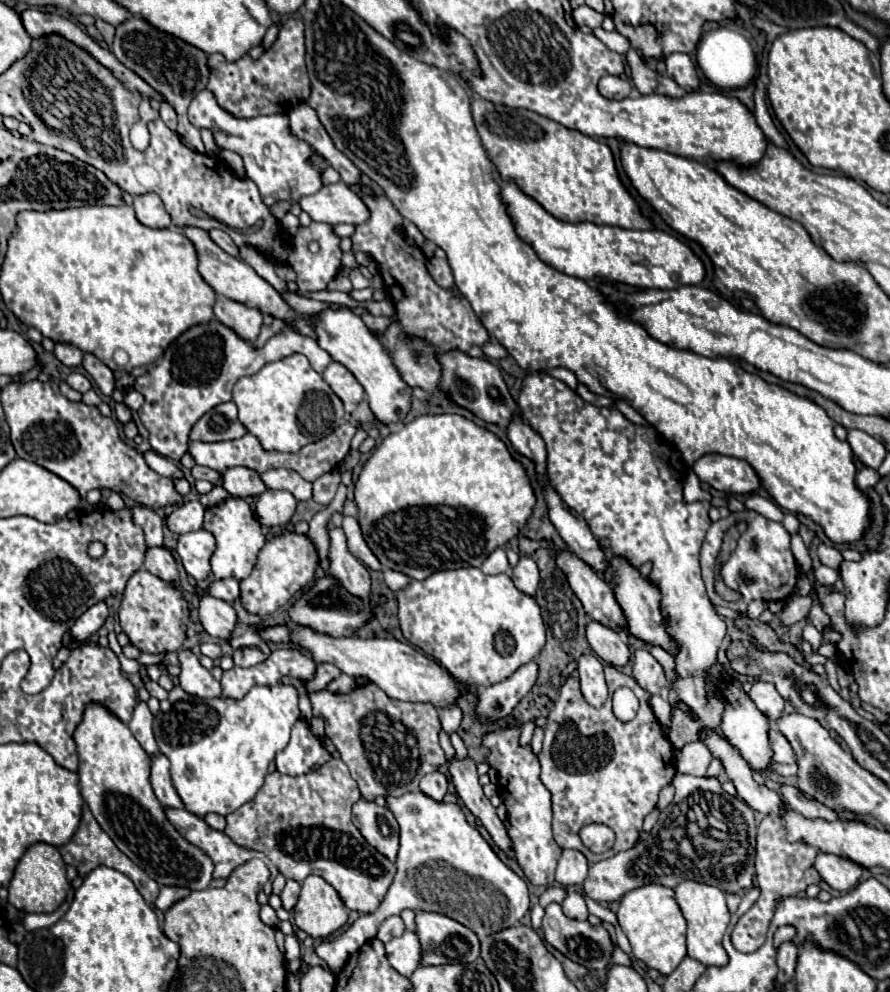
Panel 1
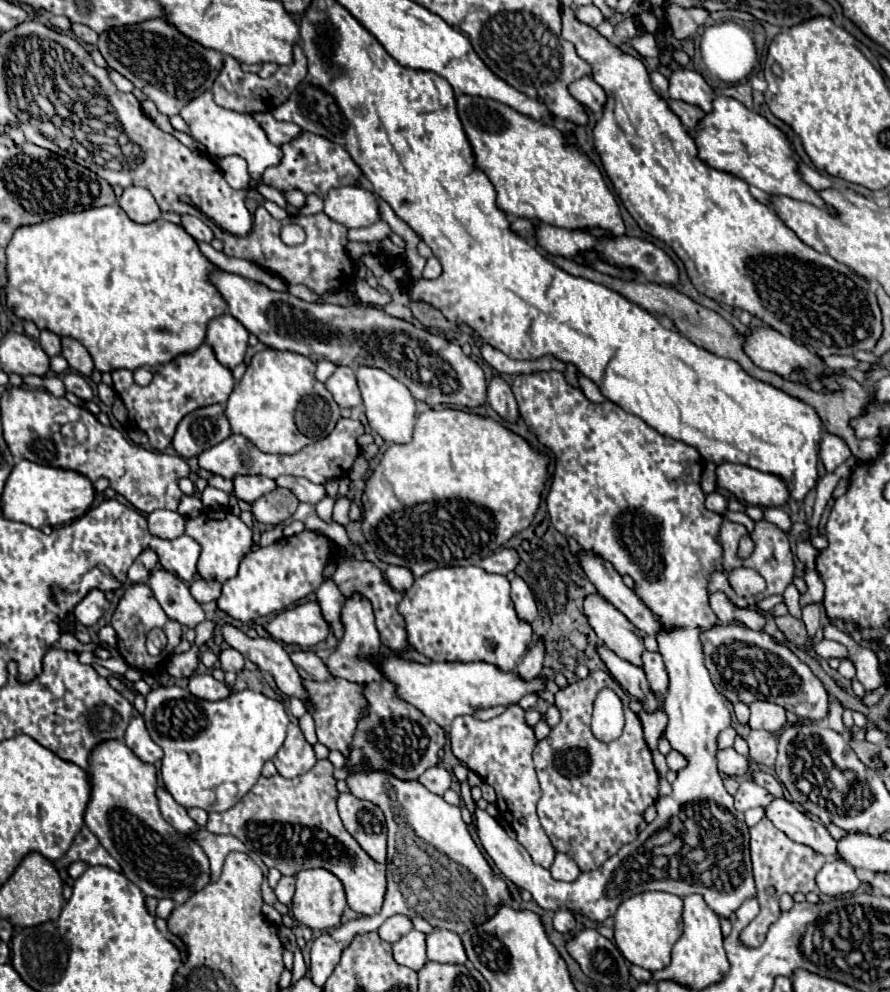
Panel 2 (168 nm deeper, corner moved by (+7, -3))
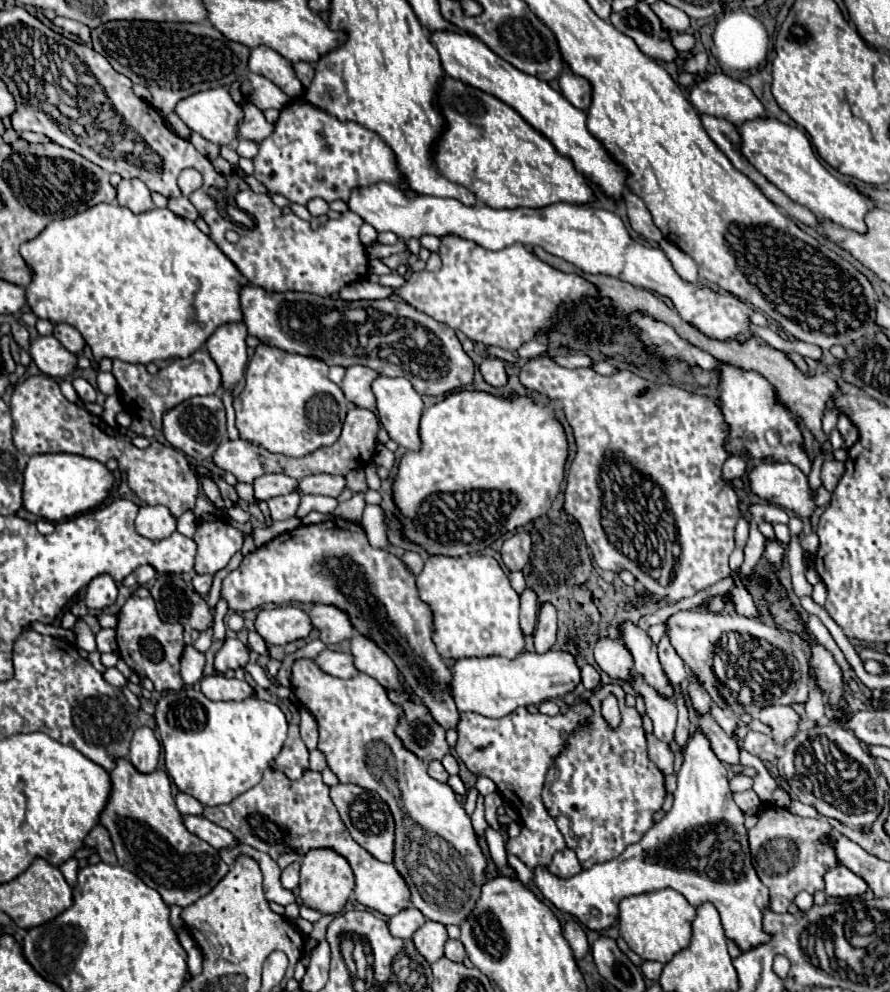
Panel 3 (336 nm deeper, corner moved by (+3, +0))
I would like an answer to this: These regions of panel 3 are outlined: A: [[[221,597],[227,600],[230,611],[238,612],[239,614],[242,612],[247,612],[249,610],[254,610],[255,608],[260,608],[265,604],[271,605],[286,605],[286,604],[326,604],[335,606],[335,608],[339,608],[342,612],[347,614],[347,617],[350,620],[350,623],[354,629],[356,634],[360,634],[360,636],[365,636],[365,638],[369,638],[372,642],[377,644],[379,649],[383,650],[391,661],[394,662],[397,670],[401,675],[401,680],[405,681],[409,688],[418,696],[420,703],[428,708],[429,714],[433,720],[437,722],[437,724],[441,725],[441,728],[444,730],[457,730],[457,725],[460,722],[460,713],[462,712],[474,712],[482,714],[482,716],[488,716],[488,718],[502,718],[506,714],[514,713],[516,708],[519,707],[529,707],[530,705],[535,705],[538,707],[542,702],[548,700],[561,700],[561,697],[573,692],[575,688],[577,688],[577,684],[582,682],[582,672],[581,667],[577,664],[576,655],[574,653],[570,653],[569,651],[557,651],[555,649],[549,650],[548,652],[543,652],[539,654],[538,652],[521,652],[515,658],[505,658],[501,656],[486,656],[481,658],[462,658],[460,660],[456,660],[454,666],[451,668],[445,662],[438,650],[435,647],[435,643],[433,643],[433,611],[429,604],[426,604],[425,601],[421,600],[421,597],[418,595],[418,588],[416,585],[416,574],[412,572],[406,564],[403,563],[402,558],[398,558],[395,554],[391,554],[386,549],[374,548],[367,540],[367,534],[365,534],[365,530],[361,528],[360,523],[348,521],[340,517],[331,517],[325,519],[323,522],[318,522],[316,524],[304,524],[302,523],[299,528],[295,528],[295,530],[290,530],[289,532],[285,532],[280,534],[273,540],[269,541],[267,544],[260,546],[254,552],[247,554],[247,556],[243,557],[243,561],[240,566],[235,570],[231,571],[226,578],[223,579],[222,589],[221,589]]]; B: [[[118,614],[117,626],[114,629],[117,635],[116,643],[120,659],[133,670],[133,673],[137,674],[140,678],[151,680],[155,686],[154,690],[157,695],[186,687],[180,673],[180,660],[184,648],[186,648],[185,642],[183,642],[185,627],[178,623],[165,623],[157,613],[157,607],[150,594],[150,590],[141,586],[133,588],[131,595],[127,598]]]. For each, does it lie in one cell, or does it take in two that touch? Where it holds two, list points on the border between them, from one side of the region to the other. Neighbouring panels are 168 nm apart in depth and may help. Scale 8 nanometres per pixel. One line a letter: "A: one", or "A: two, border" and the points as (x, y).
A: two, border (452, 668), (449, 692), (460, 712)
B: one

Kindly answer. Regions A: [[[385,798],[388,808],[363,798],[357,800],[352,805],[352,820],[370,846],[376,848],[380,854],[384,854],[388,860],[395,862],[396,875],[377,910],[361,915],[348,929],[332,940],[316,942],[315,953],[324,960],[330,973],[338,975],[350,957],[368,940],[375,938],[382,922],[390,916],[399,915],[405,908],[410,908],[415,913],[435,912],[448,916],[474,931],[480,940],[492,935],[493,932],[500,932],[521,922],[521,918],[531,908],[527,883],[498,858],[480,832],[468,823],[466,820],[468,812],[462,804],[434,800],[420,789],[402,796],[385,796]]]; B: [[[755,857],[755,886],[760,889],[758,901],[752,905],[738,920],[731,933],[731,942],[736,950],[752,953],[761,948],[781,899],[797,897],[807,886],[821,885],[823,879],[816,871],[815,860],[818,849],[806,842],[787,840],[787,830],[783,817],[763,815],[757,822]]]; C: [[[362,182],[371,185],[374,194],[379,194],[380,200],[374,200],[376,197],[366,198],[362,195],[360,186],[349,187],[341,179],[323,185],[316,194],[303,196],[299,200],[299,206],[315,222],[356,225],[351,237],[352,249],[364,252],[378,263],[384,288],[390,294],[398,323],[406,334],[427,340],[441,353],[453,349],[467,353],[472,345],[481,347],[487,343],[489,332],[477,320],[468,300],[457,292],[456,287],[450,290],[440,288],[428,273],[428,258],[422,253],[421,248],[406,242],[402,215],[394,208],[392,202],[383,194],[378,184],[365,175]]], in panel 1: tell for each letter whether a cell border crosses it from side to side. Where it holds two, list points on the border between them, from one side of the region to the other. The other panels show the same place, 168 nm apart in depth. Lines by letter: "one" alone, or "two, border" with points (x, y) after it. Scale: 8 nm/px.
A: two, border (388, 807), (398, 824), (399, 838), (395, 861)
B: one
C: two, border (352, 187), (351, 189), (364, 202), (370, 214), (365, 221), (356, 225)

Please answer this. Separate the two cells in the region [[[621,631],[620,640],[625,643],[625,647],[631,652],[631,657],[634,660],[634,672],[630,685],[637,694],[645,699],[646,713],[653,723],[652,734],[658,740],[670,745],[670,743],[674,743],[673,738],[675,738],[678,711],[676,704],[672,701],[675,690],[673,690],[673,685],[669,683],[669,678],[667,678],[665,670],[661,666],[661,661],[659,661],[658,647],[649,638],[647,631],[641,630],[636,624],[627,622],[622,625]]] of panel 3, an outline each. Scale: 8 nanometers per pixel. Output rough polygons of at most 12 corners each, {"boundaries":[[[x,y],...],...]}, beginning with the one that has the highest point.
{"boundaries":[[[623,624],[620,640],[631,652],[634,672],[660,696],[675,690],[647,631]],[[633,672],[630,685],[645,699],[652,734],[674,743],[676,704]]]}

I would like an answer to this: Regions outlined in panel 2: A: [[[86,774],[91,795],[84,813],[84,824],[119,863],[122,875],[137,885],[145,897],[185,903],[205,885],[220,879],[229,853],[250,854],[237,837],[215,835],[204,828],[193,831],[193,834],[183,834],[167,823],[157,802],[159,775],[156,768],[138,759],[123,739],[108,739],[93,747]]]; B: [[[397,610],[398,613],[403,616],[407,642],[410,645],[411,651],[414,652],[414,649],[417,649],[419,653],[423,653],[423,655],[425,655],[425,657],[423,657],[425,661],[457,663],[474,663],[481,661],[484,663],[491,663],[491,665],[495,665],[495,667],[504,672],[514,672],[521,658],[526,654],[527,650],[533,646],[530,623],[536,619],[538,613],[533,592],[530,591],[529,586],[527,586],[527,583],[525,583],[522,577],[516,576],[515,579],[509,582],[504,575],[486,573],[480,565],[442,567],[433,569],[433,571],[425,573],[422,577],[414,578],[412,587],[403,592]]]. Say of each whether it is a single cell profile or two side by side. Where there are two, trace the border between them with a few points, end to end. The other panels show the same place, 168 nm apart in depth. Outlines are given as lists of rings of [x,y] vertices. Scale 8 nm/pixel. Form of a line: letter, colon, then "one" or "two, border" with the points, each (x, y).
A: two, border (189, 834), (188, 836), (202, 849), (208, 859), (210, 881)
B: two, border (510, 582), (509, 596), (514, 610), (529, 623)

